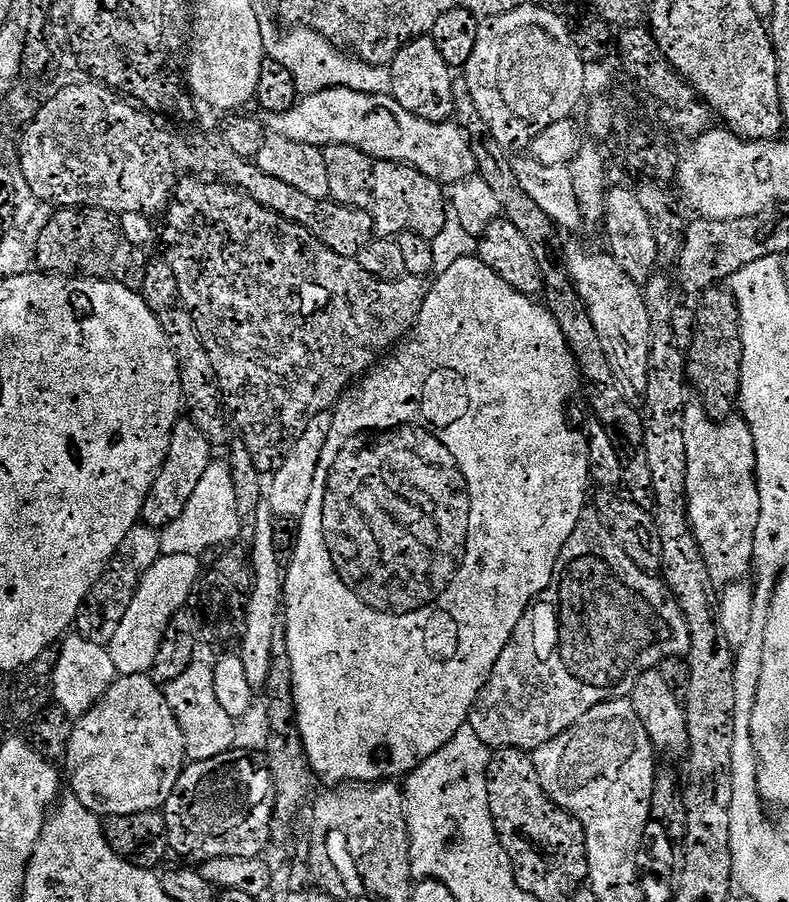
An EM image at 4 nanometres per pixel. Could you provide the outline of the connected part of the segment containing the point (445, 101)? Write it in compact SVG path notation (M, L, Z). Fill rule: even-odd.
M431 35L411 40L393 58L390 71L392 71L390 94L402 106L402 110L410 110L410 114L435 124L443 124L453 119L452 111L456 108L456 96L452 93L454 72L442 58L442 54L438 54L438 46L434 46Z

